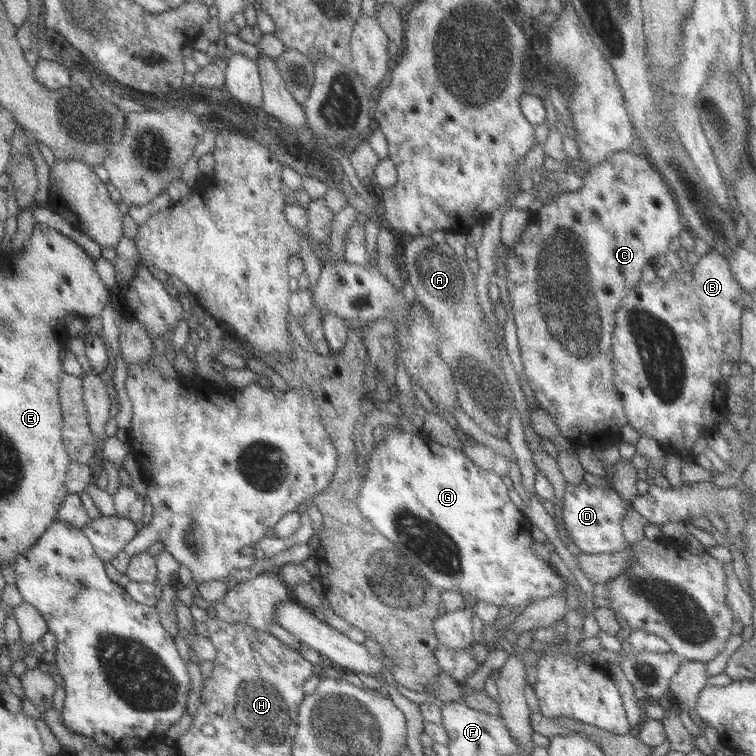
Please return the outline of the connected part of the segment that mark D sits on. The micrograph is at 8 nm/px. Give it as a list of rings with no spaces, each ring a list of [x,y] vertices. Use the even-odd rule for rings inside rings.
[[[582,480],[579,484],[566,483],[562,495],[562,520],[567,538],[583,554],[619,552],[629,546],[623,538],[620,523],[630,503],[613,489],[594,487]]]

